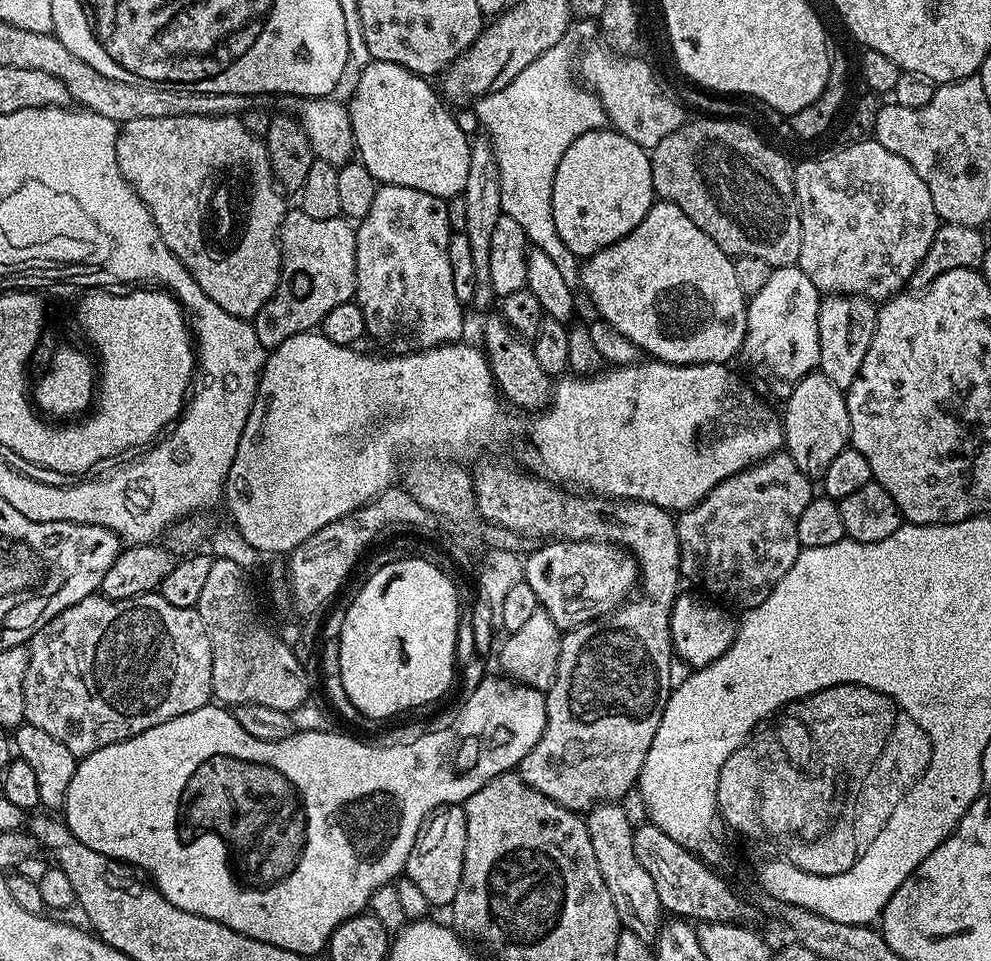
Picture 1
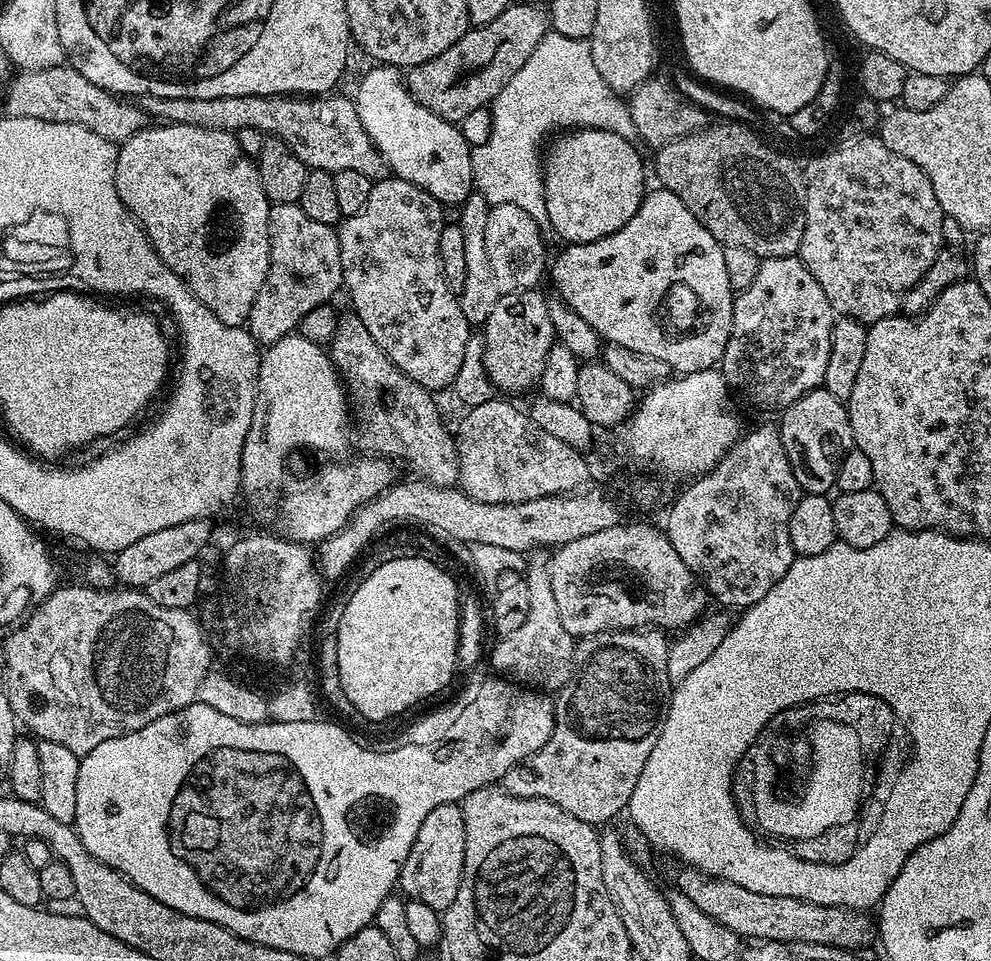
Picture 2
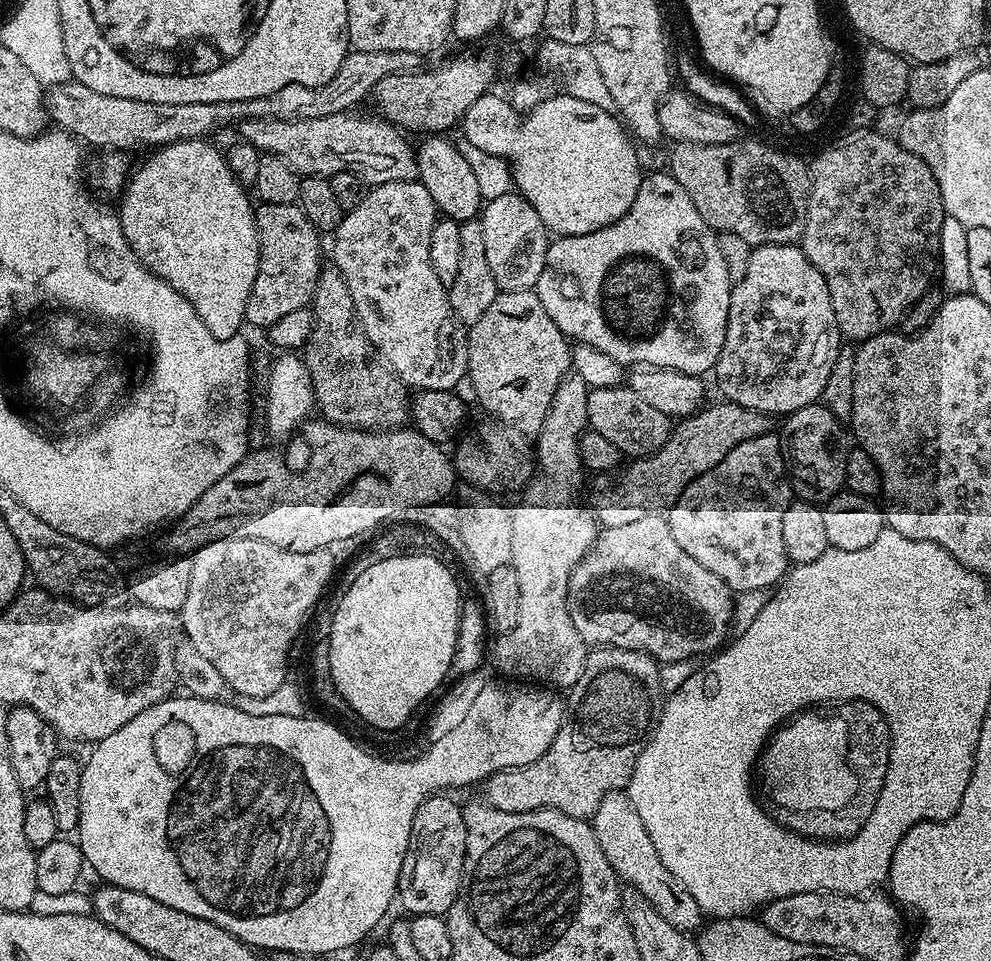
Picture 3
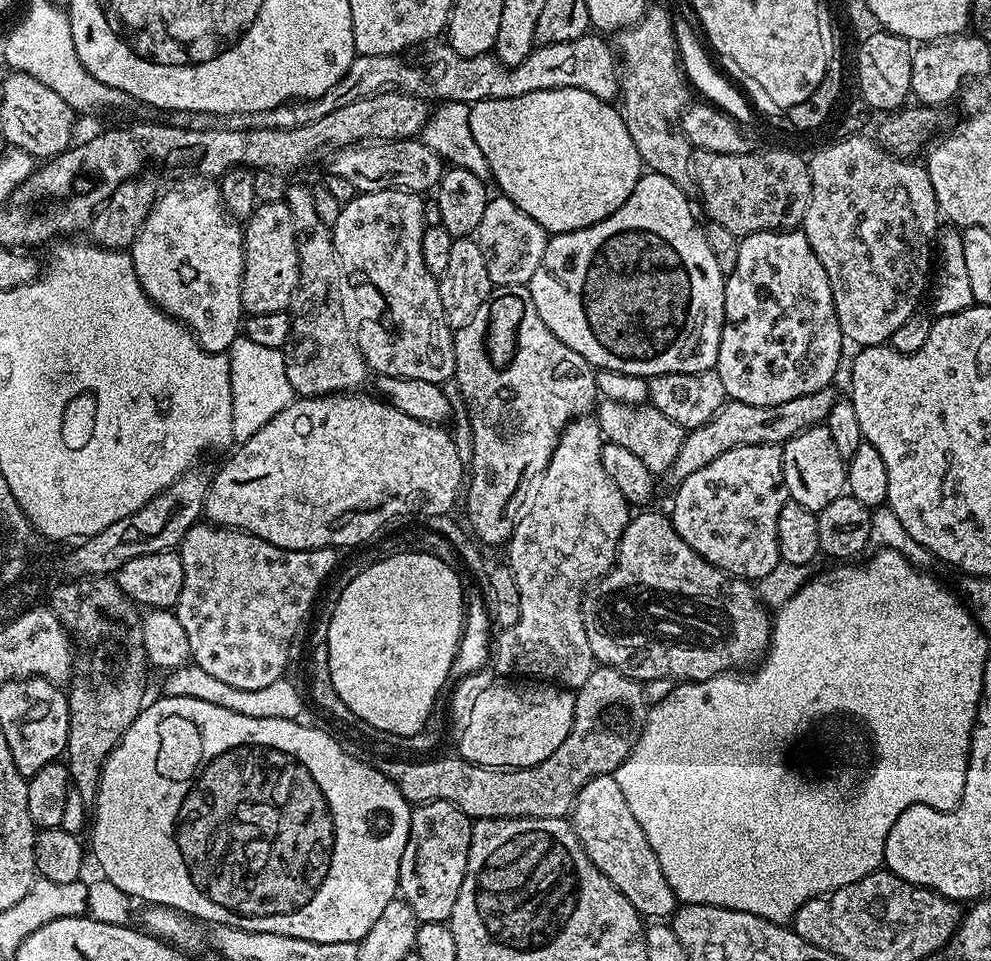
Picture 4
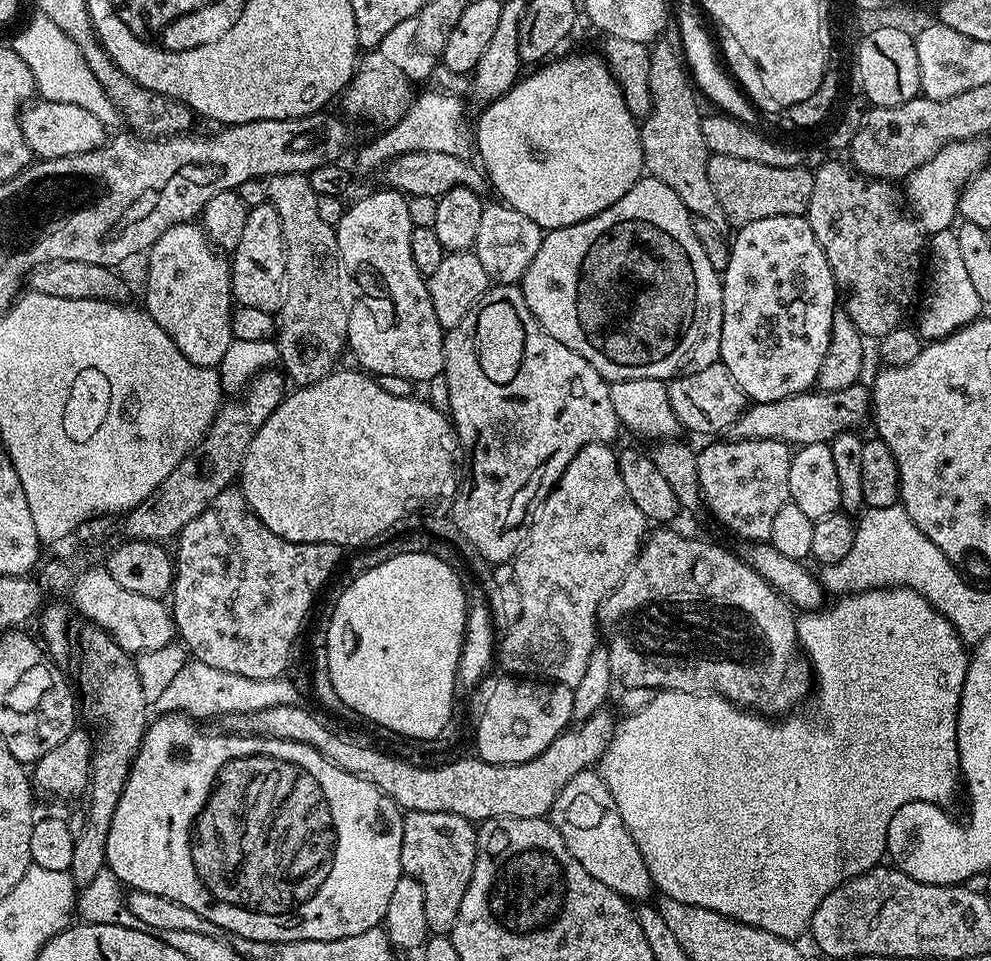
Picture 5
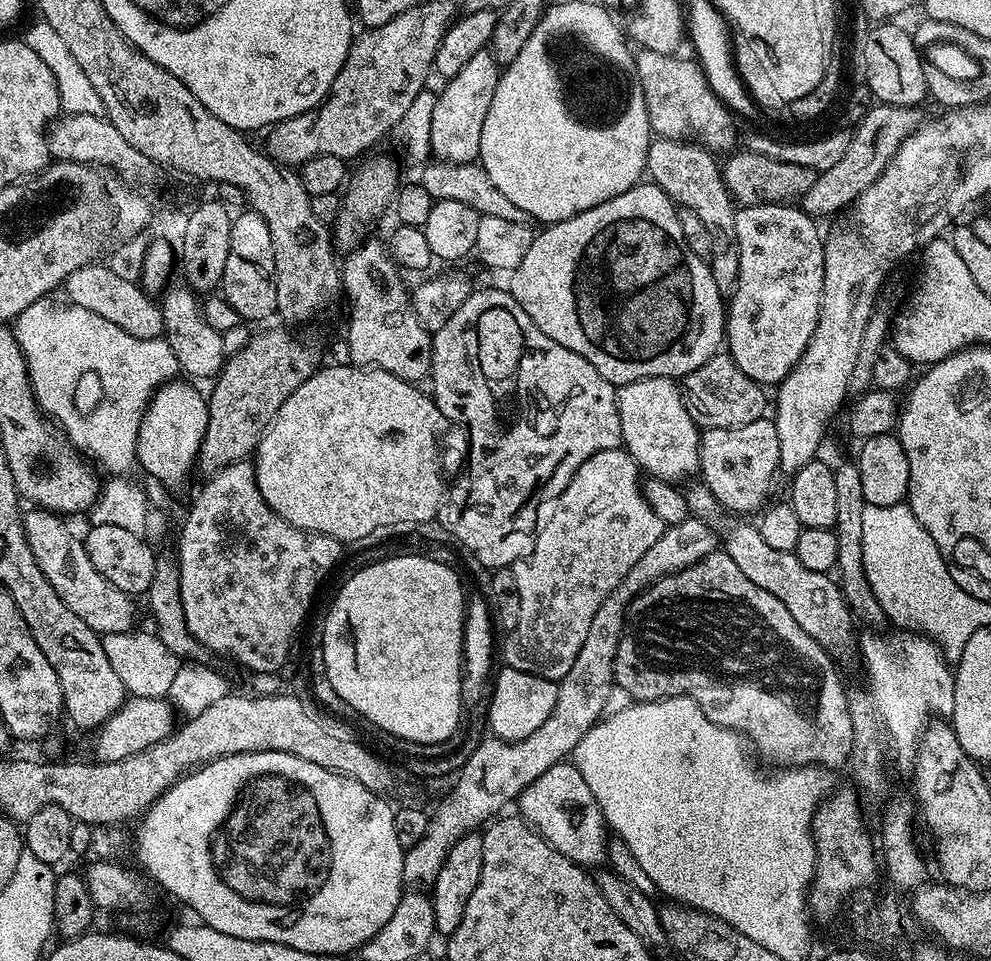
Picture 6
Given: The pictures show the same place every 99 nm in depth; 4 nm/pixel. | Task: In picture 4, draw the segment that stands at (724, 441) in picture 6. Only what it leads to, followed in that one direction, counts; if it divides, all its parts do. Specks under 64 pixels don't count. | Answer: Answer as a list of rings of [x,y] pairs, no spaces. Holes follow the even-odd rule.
[[[778,444],[738,446],[726,450],[726,454],[718,454],[714,462],[702,466],[702,470],[694,470],[694,474],[679,481],[675,485],[676,497],[672,500],[670,519],[682,542],[706,558],[706,562],[718,566],[718,570],[730,576],[749,582],[766,578],[766,574],[770,574],[770,570],[774,570],[774,566],[778,566],[781,561],[778,550],[778,514],[789,500],[782,470],[783,453],[783,447]]]

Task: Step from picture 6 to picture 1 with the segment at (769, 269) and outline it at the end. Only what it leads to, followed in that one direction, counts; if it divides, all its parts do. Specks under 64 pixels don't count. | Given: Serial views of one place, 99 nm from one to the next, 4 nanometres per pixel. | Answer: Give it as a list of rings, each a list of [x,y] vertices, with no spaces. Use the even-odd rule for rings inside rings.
[[[787,264],[785,268],[773,268],[766,286],[748,300],[748,329],[738,360],[744,363],[745,370],[757,380],[755,383],[761,389],[769,388],[774,395],[786,398],[802,378],[819,369],[818,310],[821,299],[822,294],[802,269],[796,264]]]

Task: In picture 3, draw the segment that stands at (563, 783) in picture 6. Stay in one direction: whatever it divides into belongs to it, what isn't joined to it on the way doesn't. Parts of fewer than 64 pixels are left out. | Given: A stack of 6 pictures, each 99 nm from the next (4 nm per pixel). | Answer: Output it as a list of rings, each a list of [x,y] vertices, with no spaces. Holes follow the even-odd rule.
[[[627,791],[606,794],[590,823],[598,838],[598,846],[602,846],[602,854],[606,854],[606,862],[610,862],[617,877],[627,887],[638,890],[638,894],[642,894],[642,898],[646,898],[646,902],[650,902],[670,926],[689,934],[701,931],[706,920],[704,913],[698,902],[690,898],[690,890],[686,890],[686,886],[662,866],[662,858],[658,858],[658,850],[654,850],[654,842],[650,842],[650,834],[646,834],[646,826],[642,826],[642,818],[638,818],[638,810],[634,810]]]

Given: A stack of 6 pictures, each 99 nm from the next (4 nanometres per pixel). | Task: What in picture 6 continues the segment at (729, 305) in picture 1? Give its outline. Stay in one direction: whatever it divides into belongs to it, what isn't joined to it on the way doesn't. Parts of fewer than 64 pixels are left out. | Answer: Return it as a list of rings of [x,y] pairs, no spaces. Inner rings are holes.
[[[641,182],[630,190],[618,194],[618,198],[610,198],[610,202],[602,202],[582,214],[574,214],[574,218],[566,218],[557,224],[547,225],[540,230],[544,232],[537,231],[533,235],[532,248],[526,250],[526,258],[518,262],[514,269],[516,280],[506,284],[507,291],[512,293],[518,306],[522,306],[526,314],[530,314],[530,322],[534,322],[534,326],[538,326],[538,330],[542,330],[546,338],[554,338],[558,346],[566,346],[566,350],[574,350],[574,354],[586,358],[586,362],[590,362],[590,366],[594,366],[594,370],[598,370],[598,374],[602,374],[602,378],[606,378],[611,384],[629,384],[642,376],[683,378],[688,373],[698,370],[702,362],[706,362],[721,351],[726,340],[726,300],[714,282],[707,259],[694,254],[694,250],[690,250],[690,246],[684,241],[682,222],[678,222],[676,213],[677,207],[657,184]]]

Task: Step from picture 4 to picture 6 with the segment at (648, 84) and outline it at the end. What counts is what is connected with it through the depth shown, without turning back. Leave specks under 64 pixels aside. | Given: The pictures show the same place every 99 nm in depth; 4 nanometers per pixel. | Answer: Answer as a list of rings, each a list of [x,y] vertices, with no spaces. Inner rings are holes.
[[[656,138],[648,146],[647,175],[651,183],[657,184],[669,198],[682,208],[694,210],[712,239],[712,252],[706,257],[708,269],[721,294],[731,293],[736,286],[736,275],[740,265],[738,234],[734,230],[737,209],[732,195],[724,184],[721,165],[717,157],[702,145],[686,140],[665,140]]]

